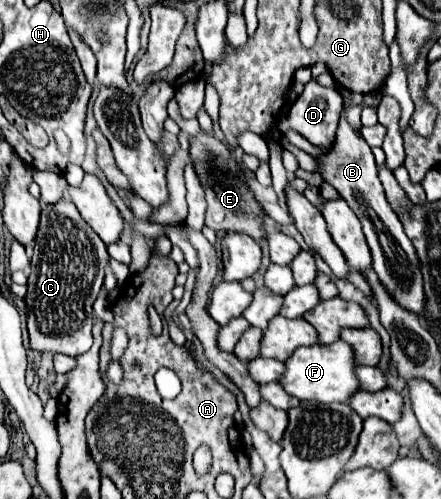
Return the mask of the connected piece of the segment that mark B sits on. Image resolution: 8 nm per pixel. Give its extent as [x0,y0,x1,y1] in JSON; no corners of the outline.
[319,112,425,316]

